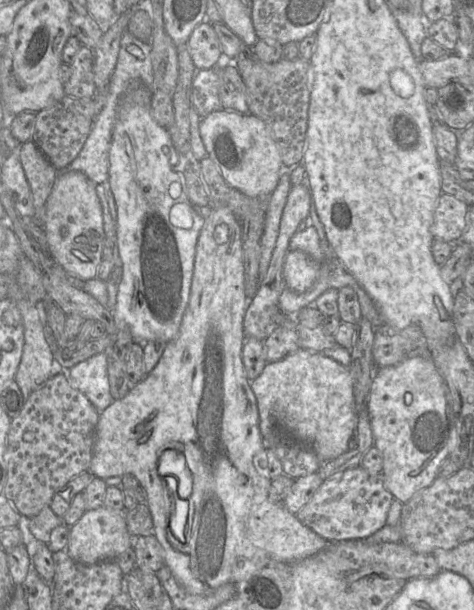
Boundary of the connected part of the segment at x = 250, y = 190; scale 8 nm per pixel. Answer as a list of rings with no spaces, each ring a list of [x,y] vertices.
[[[214,111],[202,118],[199,132],[207,156],[230,186],[256,198],[268,198],[273,193],[284,168],[279,150],[262,119],[251,113]]]

